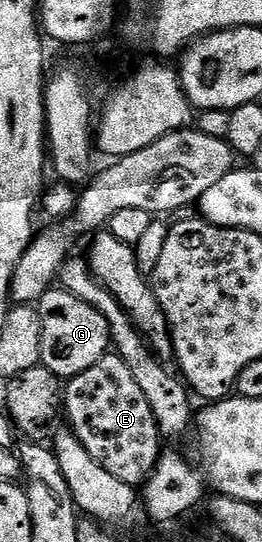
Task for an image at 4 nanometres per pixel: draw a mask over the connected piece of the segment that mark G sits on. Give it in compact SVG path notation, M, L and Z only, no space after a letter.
M52 288L37 303L43 329L42 365L49 367L58 378L70 380L85 368L93 368L112 349L111 329L105 316L95 306L62 288Z

